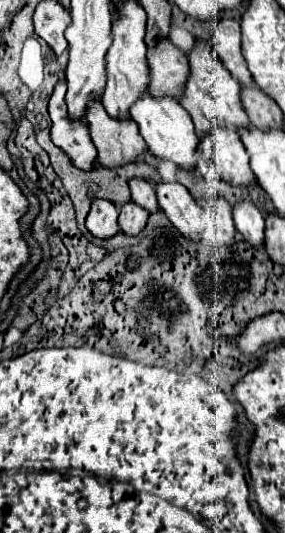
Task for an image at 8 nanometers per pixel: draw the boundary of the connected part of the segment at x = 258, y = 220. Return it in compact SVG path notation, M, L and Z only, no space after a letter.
M244 200L234 208L234 222L238 232L244 236L244 240L256 248L264 248L266 236L264 236L264 216L260 210L250 202Z

